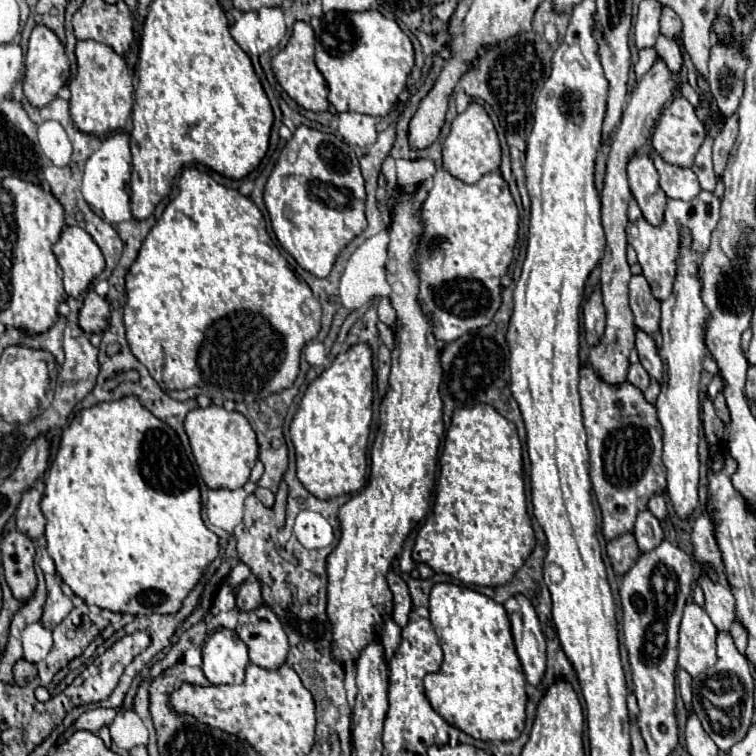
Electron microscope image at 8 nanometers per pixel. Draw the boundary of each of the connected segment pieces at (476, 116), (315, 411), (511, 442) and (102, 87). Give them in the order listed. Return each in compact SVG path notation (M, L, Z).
M470 103L468 109L460 115L456 115L456 119L452 121L450 127L450 135L446 137L444 145L442 145L442 157L444 157L444 167L458 177L464 183L476 183L482 175L492 173L500 167L500 141L498 141L498 133L494 129L492 119L488 117L488 113L484 111L482 105L478 103Z
M356 343L346 353L340 353L334 363L308 385L300 409L290 423L290 437L296 449L296 471L302 485L318 499L332 499L338 495L354 493L366 479L366 445L372 421L372 397L374 397L374 359L368 343Z
M474 405L456 409L446 433L440 455L440 479L436 501L424 527L418 531L412 559L430 565L436 573L452 575L466 585L496 587L508 583L524 565L536 545L534 529L526 513L526 495L522 479L522 445L516 427L508 423L492 405Z
M78 41L76 45L76 61L78 73L74 81L70 81L70 117L78 131L88 135L106 135L122 131L128 125L132 111L132 91L134 81L128 75L128 67L120 55L116 55L110 47L96 41Z

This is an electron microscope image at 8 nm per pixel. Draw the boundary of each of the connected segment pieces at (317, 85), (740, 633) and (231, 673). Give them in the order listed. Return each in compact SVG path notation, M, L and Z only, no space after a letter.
M296 21L288 45L276 57L272 57L272 71L274 71L276 81L282 85L282 89L300 107L304 107L308 111L328 111L328 107L330 107L330 103L328 103L328 85L326 85L324 77L320 75L320 71L314 63L314 43L316 41L314 41L312 27L304 21Z
M734 623L734 625L730 627L730 635L732 635L734 643L736 643L736 649L738 649L740 653L744 653L744 649L746 649L746 629L744 629L740 623Z
M220 629L202 647L202 671L212 685L242 683L248 663L248 649L230 629Z

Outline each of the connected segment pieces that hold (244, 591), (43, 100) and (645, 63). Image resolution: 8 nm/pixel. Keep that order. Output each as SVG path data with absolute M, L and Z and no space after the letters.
M248 579L246 583L242 583L240 589L236 591L236 609L240 613L252 613L260 603L262 603L260 583L254 579Z
M36 25L30 35L28 51L26 51L26 75L24 75L24 95L30 101L32 107L46 107L52 103L60 91L70 79L70 59L64 53L64 45L56 37L54 31L50 31L44 25Z
M642 49L642 51L640 51L640 59L638 59L636 67L634 67L636 77L640 79L640 77L654 65L654 61L656 61L656 51L654 51L654 49Z

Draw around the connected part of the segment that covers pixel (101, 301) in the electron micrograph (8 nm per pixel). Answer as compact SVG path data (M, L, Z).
M92 289L86 291L80 307L80 327L84 333L102 333L108 327L110 305L104 297L96 295Z

